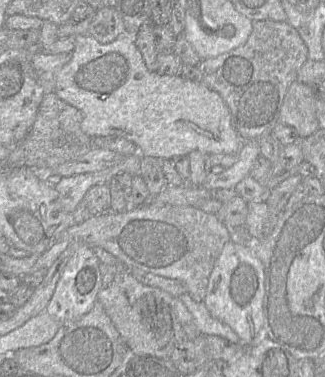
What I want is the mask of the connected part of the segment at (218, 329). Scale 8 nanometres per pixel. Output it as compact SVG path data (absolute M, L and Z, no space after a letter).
M186 292L180 300L192 314L195 325L201 335L214 335L225 338L231 343L240 343L238 335L227 324L214 318L206 308L204 301L197 302Z

